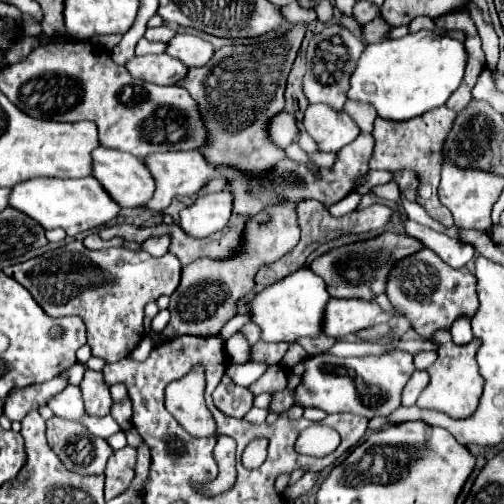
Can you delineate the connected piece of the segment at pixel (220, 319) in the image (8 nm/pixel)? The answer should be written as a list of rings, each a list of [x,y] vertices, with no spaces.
[[[276,203],[274,207],[266,207],[266,213],[270,215],[270,219],[266,223],[258,223],[254,219],[250,219],[246,223],[246,233],[242,233],[242,243],[238,247],[238,251],[226,259],[196,259],[190,265],[182,267],[182,279],[178,289],[170,295],[170,323],[166,325],[166,329],[160,333],[160,341],[166,339],[174,339],[180,335],[210,335],[210,333],[218,333],[234,315],[236,315],[236,307],[238,301],[244,299],[252,289],[254,289],[254,275],[262,265],[274,263],[278,261],[282,255],[286,255],[300,239],[300,225],[298,225],[298,217],[296,217],[296,203]]]

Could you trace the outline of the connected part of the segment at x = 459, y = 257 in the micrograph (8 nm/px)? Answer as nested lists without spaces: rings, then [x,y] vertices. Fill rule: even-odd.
[[[410,219],[404,223],[404,227],[406,227],[408,235],[420,239],[428,249],[432,249],[452,269],[464,267],[474,257],[474,247],[470,243],[450,239],[450,237],[446,237],[442,233],[436,233],[430,227],[422,227],[422,225],[418,225]]]

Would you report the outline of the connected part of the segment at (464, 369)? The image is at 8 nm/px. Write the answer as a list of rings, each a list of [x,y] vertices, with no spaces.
[[[440,331],[430,341],[438,345],[438,359],[428,367],[430,383],[422,391],[422,395],[418,397],[416,405],[426,407],[426,409],[442,411],[442,413],[446,413],[446,415],[450,415],[454,419],[464,419],[466,415],[472,415],[476,411],[478,399],[482,395],[482,387],[484,387],[484,379],[478,373],[478,363],[474,359],[480,343],[474,337],[468,345],[456,345],[452,341],[450,331]]]

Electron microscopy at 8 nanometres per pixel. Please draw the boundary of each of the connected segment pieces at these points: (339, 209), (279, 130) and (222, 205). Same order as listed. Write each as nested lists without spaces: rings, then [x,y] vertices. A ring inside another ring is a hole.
[[[350,193],[350,195],[346,195],[344,199],[340,199],[338,203],[326,207],[326,209],[328,209],[334,217],[342,217],[342,215],[346,215],[346,213],[352,213],[352,211],[358,207],[360,199],[362,199],[362,197],[360,197],[358,193]]]
[[[280,111],[274,115],[274,119],[270,119],[270,141],[274,141],[274,145],[280,149],[286,149],[288,143],[294,143],[298,139],[298,133],[300,129],[294,115]]]
[[[218,191],[198,197],[190,207],[180,213],[180,227],[194,237],[206,237],[220,231],[232,215],[230,191]]]

